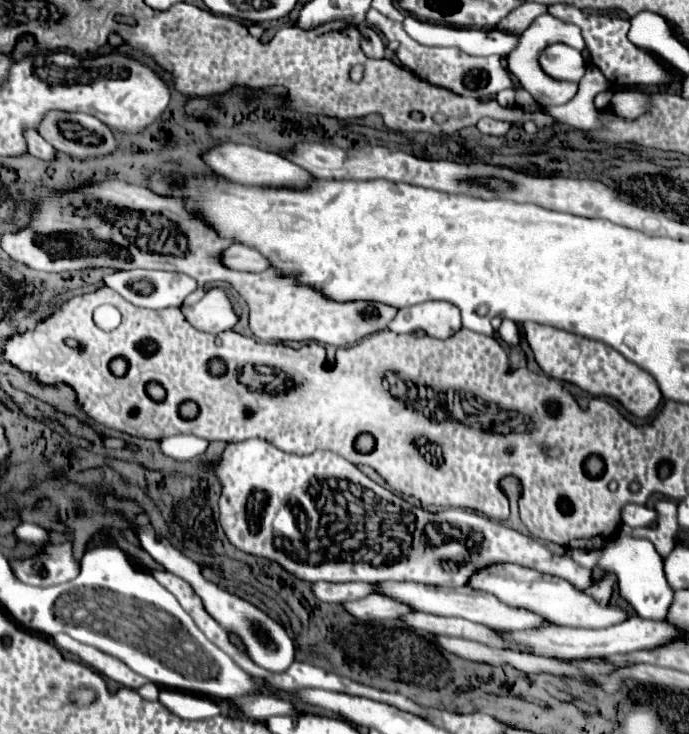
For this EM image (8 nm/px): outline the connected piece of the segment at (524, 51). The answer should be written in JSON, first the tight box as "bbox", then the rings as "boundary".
{"bbox":[507,14,585,108],"boundary":[[[543,14],[537,16],[527,30],[523,30],[519,34],[519,46],[515,46],[515,52],[511,52],[511,56],[507,56],[507,68],[509,72],[517,78],[519,86],[525,88],[543,108],[547,106],[557,106],[557,104],[565,104],[569,102],[575,94],[577,94],[577,82],[563,82],[563,80],[551,80],[541,68],[539,68],[539,52],[551,44],[551,42],[565,42],[567,46],[582,51],[585,48],[585,42],[581,34],[581,30],[575,24],[565,24],[557,18],[553,18],[551,14]]]}

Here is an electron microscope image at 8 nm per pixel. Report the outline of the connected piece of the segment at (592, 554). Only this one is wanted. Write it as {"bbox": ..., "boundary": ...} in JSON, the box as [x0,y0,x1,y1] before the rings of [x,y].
{"bbox":[573,548,599,568],"boundary":[[[575,548],[573,550],[573,558],[581,564],[581,566],[587,566],[587,568],[595,568],[595,564],[597,564],[597,560],[599,560],[599,550],[579,550],[579,548]]]}

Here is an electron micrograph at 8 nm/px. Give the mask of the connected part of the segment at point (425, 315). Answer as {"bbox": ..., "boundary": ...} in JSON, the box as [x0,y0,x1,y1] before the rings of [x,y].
{"bbox":[389,302,461,340],"boundary":[[[423,302],[407,306],[397,312],[389,330],[405,334],[413,330],[425,330],[429,336],[445,340],[451,338],[461,328],[461,314],[449,302]]]}

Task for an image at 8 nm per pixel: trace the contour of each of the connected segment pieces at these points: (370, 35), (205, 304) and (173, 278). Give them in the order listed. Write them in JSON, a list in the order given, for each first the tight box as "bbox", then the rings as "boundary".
[{"bbox":[359,28,383,58],"boundary":[[[359,28],[361,30],[361,48],[369,58],[383,58],[383,42],[373,28]]]},{"bbox":[181,288,237,334],"boundary":[[[221,288],[207,290],[197,304],[181,306],[181,312],[183,316],[187,316],[187,322],[193,328],[199,328],[211,334],[229,330],[237,324],[237,314],[233,312],[231,302]]]},{"bbox":[105,270,197,308],"boundary":[[[131,270],[131,272],[113,272],[107,274],[105,284],[113,290],[117,290],[125,300],[133,302],[135,306],[143,308],[167,308],[167,306],[181,306],[183,300],[197,290],[197,280],[181,274],[181,272],[163,272],[163,270]]]}]

